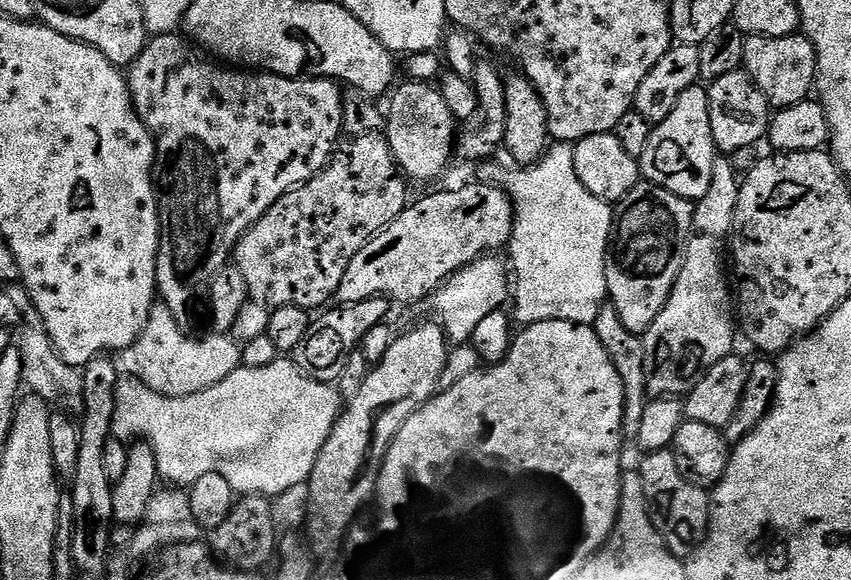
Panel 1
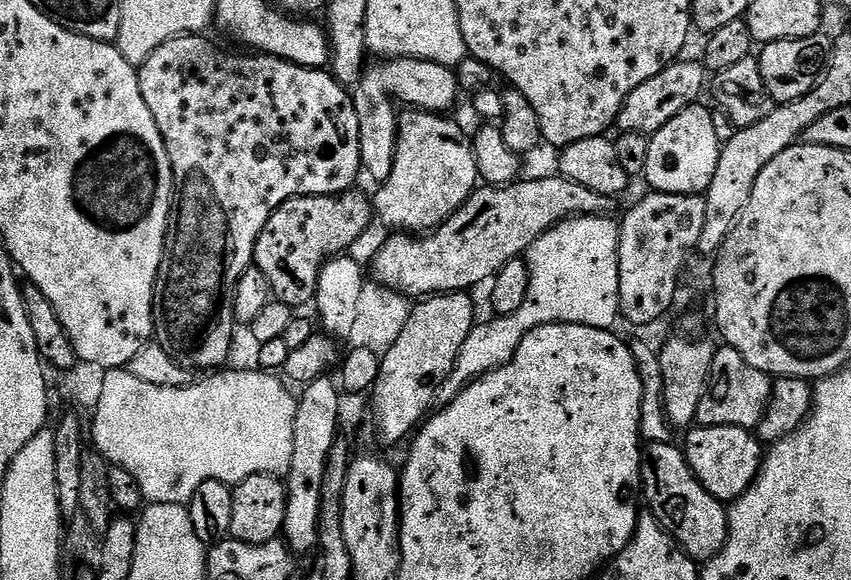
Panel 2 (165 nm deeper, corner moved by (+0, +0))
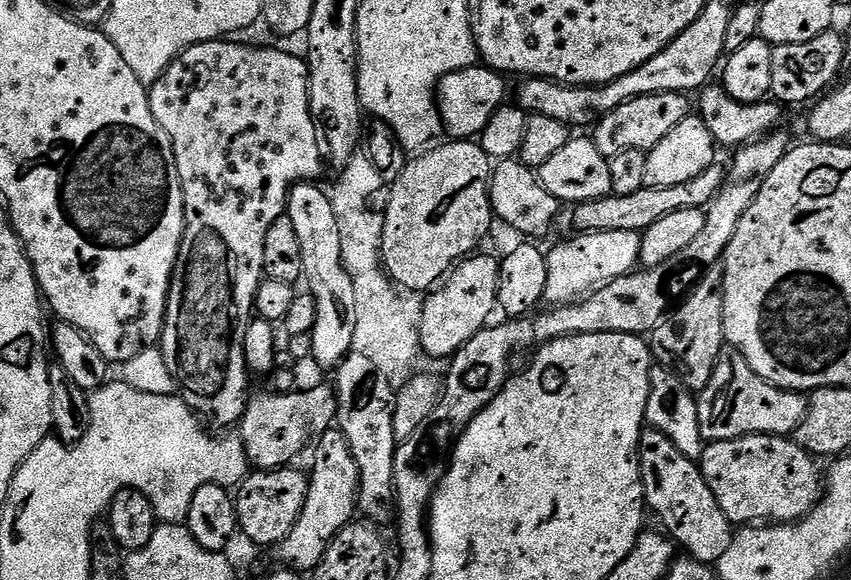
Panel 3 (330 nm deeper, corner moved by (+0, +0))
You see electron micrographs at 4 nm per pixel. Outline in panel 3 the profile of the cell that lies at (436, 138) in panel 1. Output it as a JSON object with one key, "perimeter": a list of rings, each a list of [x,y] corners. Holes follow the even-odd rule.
{"perimeter":[[[449,139],[448,144],[444,143],[437,143],[421,151],[417,160],[409,159],[400,177],[390,184],[388,209],[384,212],[384,233],[380,243],[382,267],[397,285],[409,292],[424,294],[435,289],[461,260],[479,249],[476,247],[494,225],[492,203],[488,197],[494,162],[475,139]]]}

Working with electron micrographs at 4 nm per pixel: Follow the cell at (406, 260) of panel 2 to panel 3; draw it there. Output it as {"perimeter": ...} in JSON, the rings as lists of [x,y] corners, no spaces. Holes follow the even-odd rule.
{"perimeter":[[[723,163],[711,164],[698,178],[690,178],[690,182],[681,182],[679,186],[658,186],[637,190],[635,194],[618,194],[607,196],[575,205],[571,209],[572,224],[577,233],[586,232],[613,232],[626,230],[643,234],[647,228],[654,226],[654,222],[666,218],[666,214],[674,214],[674,210],[694,210],[695,208],[707,209],[708,203],[718,194],[724,185],[726,168]]]}

